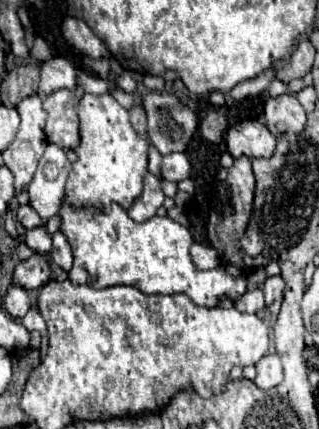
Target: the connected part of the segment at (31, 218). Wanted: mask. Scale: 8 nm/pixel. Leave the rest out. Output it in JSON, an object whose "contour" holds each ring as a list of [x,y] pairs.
{"contour":[[[21,206],[21,208],[17,210],[17,218],[19,218],[19,222],[23,224],[25,230],[33,230],[33,228],[37,228],[37,226],[43,224],[41,218],[37,216],[37,212],[33,212],[31,206]]]}

